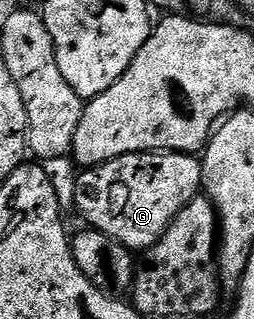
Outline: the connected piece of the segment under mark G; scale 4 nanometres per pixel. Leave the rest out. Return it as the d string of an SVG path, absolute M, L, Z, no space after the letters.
M131 153L116 157L105 165L94 169L84 169L76 181L76 209L85 226L97 229L99 233L110 235L133 251L143 251L154 247L158 239L170 227L172 220L198 196L202 186L200 157L190 153Z

